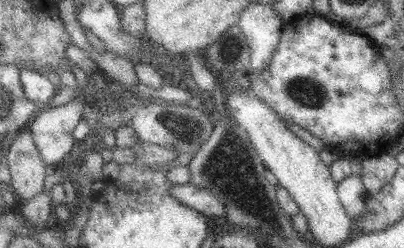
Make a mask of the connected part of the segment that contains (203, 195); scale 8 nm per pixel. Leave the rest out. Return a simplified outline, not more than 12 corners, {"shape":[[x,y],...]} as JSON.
{"shape":[[175,183],[170,193],[207,216],[225,216],[223,202],[206,188]]}

